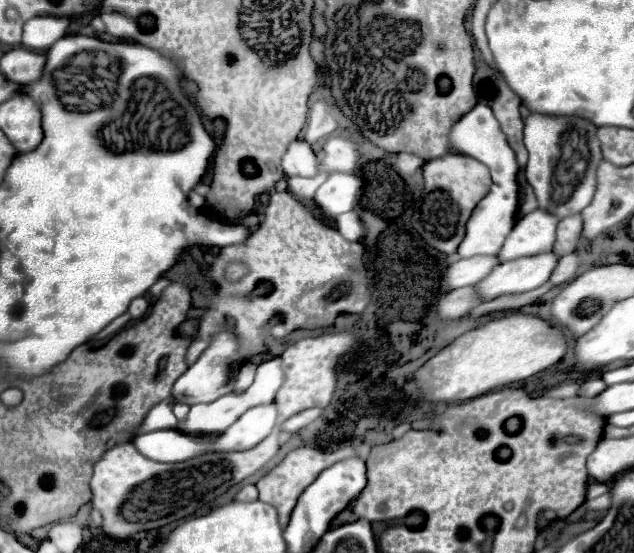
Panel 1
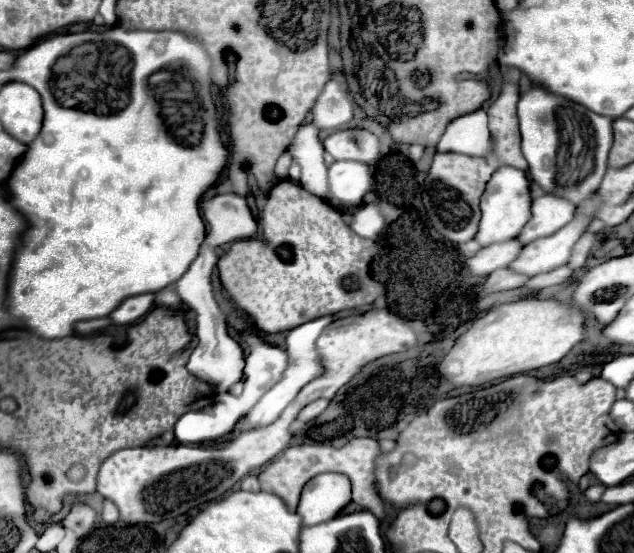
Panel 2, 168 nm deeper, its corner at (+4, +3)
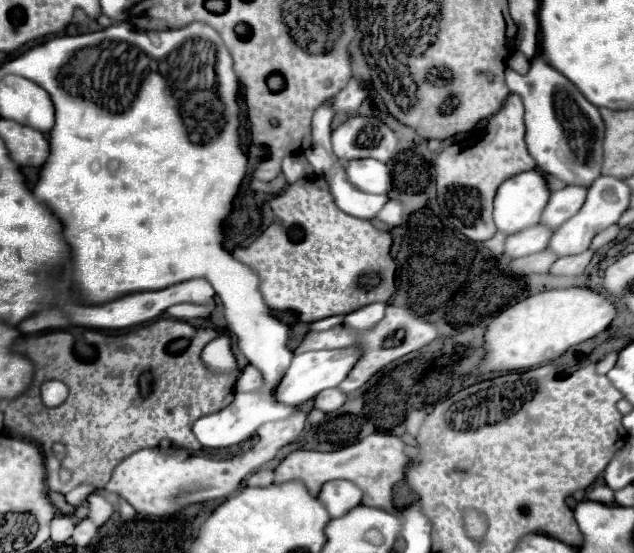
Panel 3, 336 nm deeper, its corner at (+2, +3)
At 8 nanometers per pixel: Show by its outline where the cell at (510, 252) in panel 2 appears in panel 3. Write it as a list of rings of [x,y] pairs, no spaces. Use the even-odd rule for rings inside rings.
[[[540,224],[534,228],[526,228],[522,232],[516,232],[506,238],[504,242],[504,254],[510,258],[530,256],[536,252],[542,252],[552,236],[550,228],[542,228]]]

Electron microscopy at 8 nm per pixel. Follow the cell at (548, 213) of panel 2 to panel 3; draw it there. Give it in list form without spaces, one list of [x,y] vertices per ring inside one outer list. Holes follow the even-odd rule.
[[[566,186],[558,192],[552,192],[542,212],[540,224],[552,230],[560,228],[566,220],[570,220],[570,216],[574,216],[574,212],[578,212],[578,208],[582,208],[584,200],[586,200],[586,188]]]

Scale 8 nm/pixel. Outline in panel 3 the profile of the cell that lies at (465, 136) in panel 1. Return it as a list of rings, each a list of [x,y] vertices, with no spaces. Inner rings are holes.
[[[538,170],[522,172],[522,174],[508,178],[504,184],[498,186],[498,192],[494,198],[494,214],[492,216],[494,216],[494,224],[496,224],[498,232],[514,234],[524,228],[536,226],[540,222],[540,214],[542,214],[542,208],[546,206],[548,196],[550,196],[550,192],[548,192],[544,174],[540,174]]]

